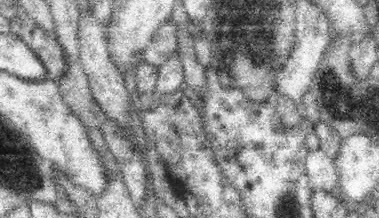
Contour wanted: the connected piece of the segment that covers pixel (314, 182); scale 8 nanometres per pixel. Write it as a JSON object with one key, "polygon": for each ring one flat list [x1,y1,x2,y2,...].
{"polygon":[[311,143,304,156,304,166,312,188,334,192,336,172,331,156]]}

